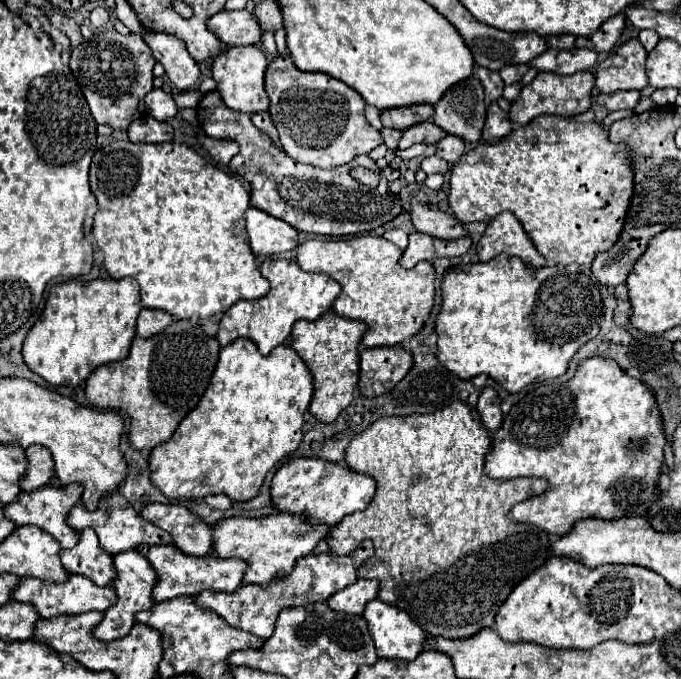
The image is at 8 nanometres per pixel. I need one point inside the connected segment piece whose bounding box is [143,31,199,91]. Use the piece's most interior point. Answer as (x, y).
(182, 70)

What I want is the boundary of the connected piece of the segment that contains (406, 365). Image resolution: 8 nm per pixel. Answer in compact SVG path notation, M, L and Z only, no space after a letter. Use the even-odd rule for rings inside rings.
M401 345L361 351L359 391L365 397L379 397L389 383L399 383L413 365L413 357Z

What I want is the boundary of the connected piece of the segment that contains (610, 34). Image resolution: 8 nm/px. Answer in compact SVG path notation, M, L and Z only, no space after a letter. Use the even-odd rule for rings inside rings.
M615 15L613 19L607 19L593 35L587 37L577 37L577 47L585 47L591 51L611 51L613 45L617 43L617 39L621 37L621 31L625 27L625 17L623 15Z

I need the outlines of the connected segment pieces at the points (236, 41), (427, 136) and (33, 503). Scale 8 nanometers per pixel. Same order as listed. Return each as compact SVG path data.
M219 11L207 21L207 29L225 43L233 45L257 45L261 41L261 29L257 27L257 19L249 11Z
M429 119L429 121L421 121L421 123L409 127L407 131L403 131L399 149L407 149L407 147L411 147L413 143L421 143L421 141L437 143L437 141L441 141L443 137L445 137L445 131L443 131L441 127L437 127L431 119Z
M71 483L71 485L65 485L65 487L45 485L45 487L39 487L39 489L31 491L31 493L21 491L17 501L7 503L3 507L3 513L15 525L35 525L35 527L43 529L45 533L49 533L53 539L59 541L61 549L69 549L69 547L73 547L77 543L77 533L65 523L65 517L67 517L69 509L73 505L77 505L79 501L81 501L81 485L77 485L77 483Z

